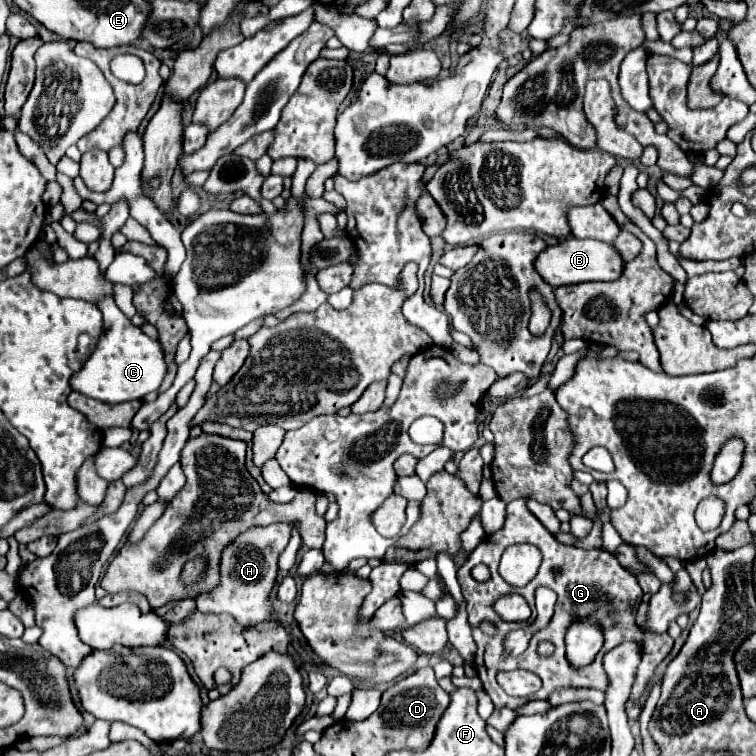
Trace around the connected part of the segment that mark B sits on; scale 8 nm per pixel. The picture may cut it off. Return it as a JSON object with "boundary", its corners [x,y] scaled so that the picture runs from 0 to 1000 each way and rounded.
{"boundary":[[[749,315],[746,320],[738,320],[733,325],[725,325],[714,339],[709,357],[728,373],[728,378],[738,381],[746,376],[765,376],[765,373],[807,373],[823,365],[825,344],[820,333],[802,320],[794,317],[765,317],[765,315]]]}

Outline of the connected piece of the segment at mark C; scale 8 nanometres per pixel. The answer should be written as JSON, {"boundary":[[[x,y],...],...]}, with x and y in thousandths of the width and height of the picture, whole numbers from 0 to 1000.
{"boundary":[[[146,394],[130,402],[130,407],[138,413],[138,439],[114,484],[108,484],[103,495],[98,495],[93,505],[95,513],[108,519],[111,524],[146,534],[188,529],[193,521],[206,519],[222,492],[212,452],[206,447],[201,450],[183,431],[177,431],[172,421],[161,415],[153,399],[146,399]]]}

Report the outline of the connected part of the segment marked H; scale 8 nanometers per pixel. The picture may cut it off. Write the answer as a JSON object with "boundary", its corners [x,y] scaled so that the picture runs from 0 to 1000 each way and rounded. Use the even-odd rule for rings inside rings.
{"boundary":[[[365,690],[347,701],[325,701],[325,706],[320,706],[320,712],[312,712],[296,728],[296,735],[294,735],[294,749],[291,749],[294,772],[288,775],[288,780],[265,786],[259,791],[262,807],[270,812],[302,810],[310,817],[315,817],[315,823],[320,823],[323,828],[331,828],[331,823],[357,820],[362,807],[354,796],[354,788],[357,788],[357,780],[365,767],[368,735],[384,714],[384,701],[386,701],[386,696],[381,690]]]}

